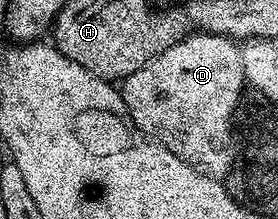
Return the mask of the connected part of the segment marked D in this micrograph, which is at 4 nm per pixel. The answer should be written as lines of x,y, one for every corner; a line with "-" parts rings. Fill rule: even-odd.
195,31
140,65
133,75
121,81
123,102
138,129
154,141
160,141
169,151
173,151
173,155
185,159
185,163
196,165
203,172
220,179
226,178
233,160
231,129
233,133
233,118
245,90
239,51
240,46
222,33

